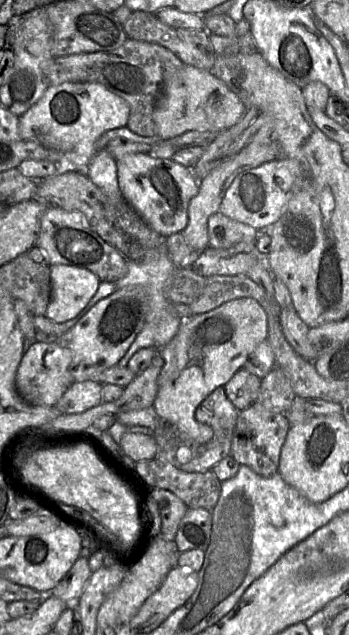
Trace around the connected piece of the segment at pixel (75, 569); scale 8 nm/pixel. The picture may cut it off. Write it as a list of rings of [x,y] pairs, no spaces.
[[[81,555],[51,594],[75,608],[91,576],[89,559]]]

